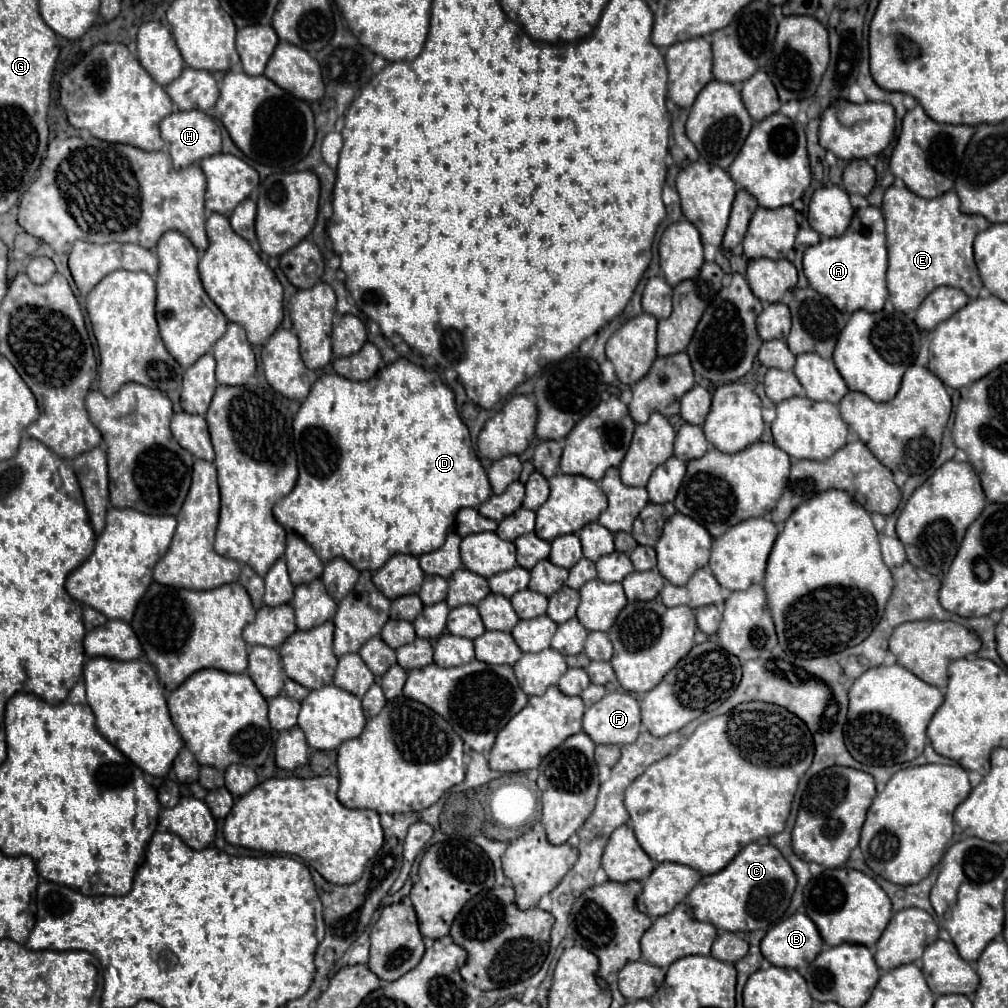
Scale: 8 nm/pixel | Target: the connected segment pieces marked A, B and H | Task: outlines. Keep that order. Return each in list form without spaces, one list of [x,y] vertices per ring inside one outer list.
[[[876,207],[858,209],[854,213],[854,219],[846,233],[842,237],[834,239],[822,239],[820,243],[808,247],[804,251],[804,275],[808,283],[822,295],[826,295],[834,307],[838,307],[842,313],[854,313],[858,309],[864,311],[880,311],[888,299],[886,291],[886,269],[888,269],[888,253],[886,253],[886,239],[884,239],[884,215]]]
[[[794,913],[774,925],[762,939],[762,955],[776,967],[802,969],[812,963],[822,949],[822,937],[804,913]]]
[[[176,111],[160,123],[160,133],[168,143],[174,169],[220,153],[220,127],[204,111]]]

